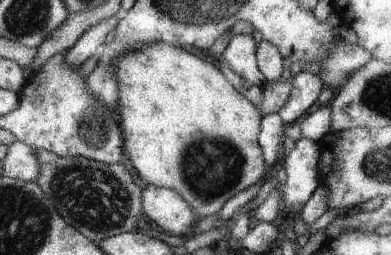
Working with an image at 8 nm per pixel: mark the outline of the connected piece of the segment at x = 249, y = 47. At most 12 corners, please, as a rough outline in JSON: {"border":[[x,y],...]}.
{"border":[[235,34],[222,58],[248,82],[267,82],[252,34]]}

